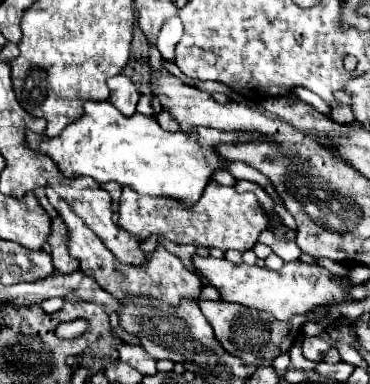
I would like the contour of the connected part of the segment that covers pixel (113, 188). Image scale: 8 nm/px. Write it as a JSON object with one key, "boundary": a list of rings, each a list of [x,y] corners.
{"boundary":[[[104,183],[104,185],[100,185],[104,191],[108,191],[110,193],[110,197],[112,197],[112,211],[114,213],[118,213],[118,199],[120,199],[120,191],[122,191],[122,185],[118,185],[118,183]]]}

